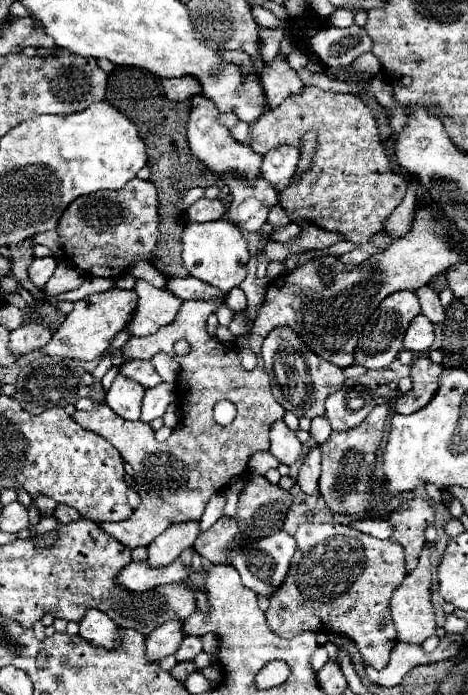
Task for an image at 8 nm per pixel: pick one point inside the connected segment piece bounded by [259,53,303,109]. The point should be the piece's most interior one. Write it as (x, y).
(279, 81)

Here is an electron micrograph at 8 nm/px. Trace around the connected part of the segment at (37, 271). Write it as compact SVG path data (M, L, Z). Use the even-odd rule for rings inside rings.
M51 255L49 257L41 257L41 259L35 259L31 263L31 267L29 267L29 277L31 277L31 281L37 287L43 287L49 281L49 277L53 275L55 267L57 267L57 261Z

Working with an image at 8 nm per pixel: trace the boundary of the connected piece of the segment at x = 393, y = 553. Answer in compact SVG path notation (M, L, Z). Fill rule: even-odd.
M303 523L295 533L295 541L297 551L293 555L289 575L279 591L271 595L271 605L265 613L271 631L279 637L293 637L305 631L347 635L359 647L365 663L375 669L383 669L395 645L395 627L389 615L389 601L393 591L403 583L403 577L407 575L403 547L391 539L381 541L341 523Z

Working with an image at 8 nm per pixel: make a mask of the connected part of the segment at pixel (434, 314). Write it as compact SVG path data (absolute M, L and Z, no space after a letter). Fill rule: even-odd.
M429 285L419 287L419 289L415 291L415 295L417 295L419 303L421 303L423 315L427 315L431 323L443 325L443 323L445 323L445 309L443 309L443 305L441 305L441 301L439 301L439 295L437 295Z

